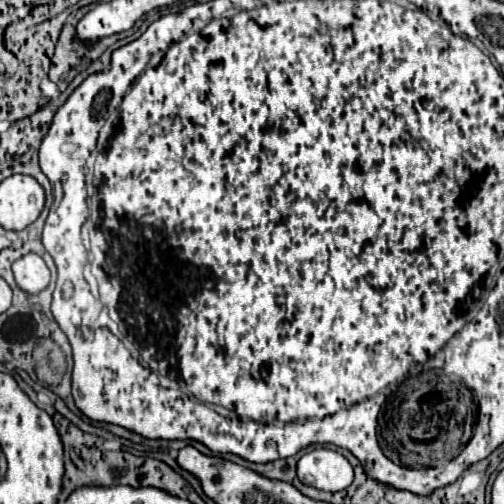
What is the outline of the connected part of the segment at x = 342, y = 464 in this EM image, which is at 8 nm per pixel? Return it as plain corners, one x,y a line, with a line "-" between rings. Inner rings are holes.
329,448
307,452
297,462
297,476
303,484
329,492
345,490
347,486
351,486
355,478
349,460
337,450
329,450

